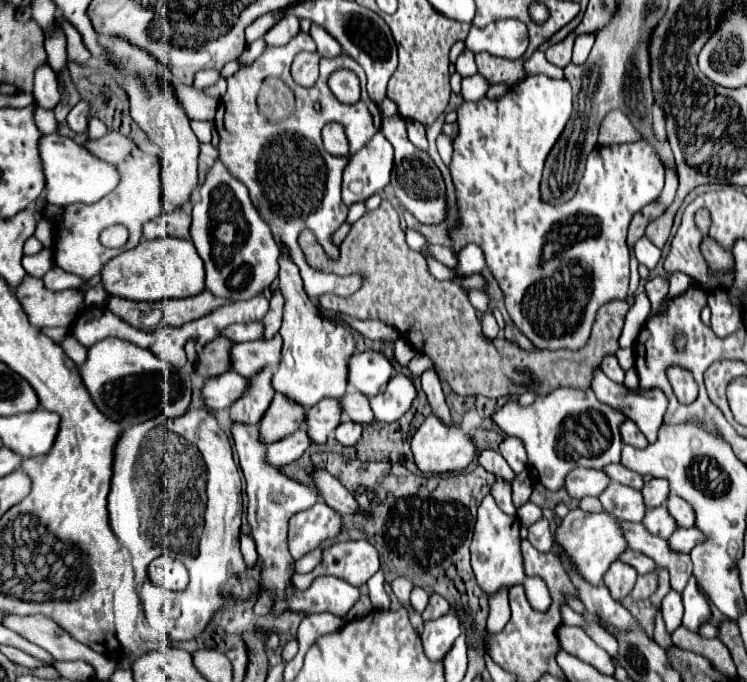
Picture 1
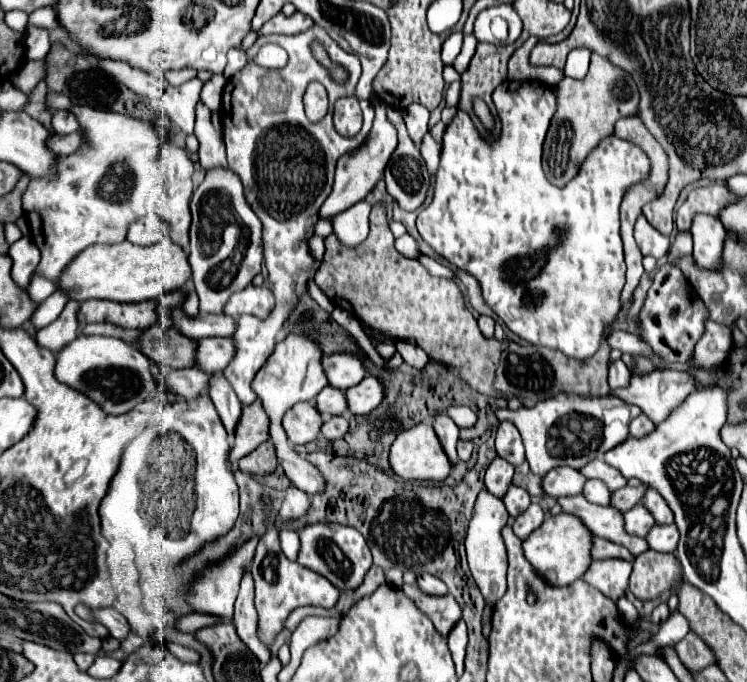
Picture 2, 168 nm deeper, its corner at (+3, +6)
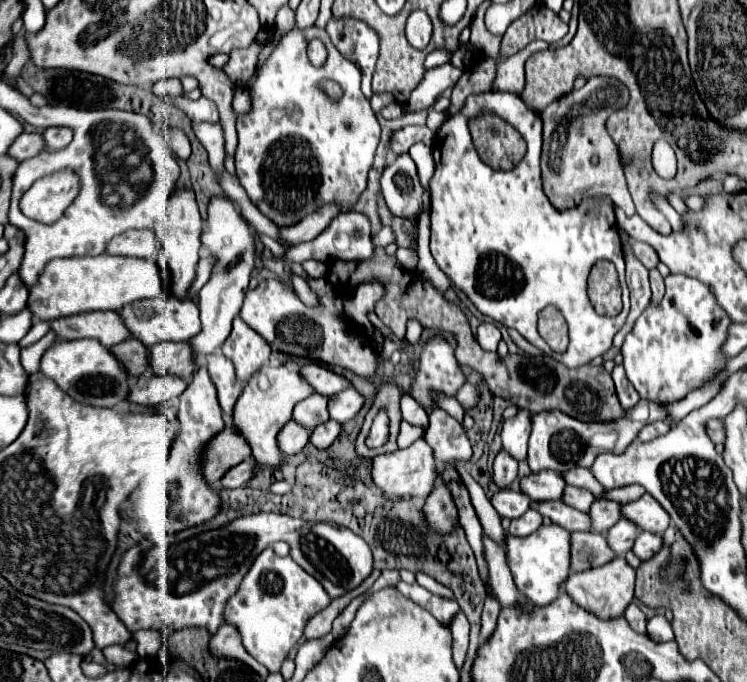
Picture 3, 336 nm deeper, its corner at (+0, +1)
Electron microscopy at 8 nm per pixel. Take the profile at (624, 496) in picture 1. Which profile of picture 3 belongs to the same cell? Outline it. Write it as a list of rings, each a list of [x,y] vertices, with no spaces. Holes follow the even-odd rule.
[[[567,485],[563,491],[563,503],[569,503],[569,507],[575,507],[577,511],[589,511],[591,503],[595,501],[595,497],[587,491],[587,489],[579,489],[579,487],[571,487]]]

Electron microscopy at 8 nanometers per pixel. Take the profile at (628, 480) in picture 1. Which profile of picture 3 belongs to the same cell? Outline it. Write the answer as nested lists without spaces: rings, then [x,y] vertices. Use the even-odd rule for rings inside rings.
[[[577,467],[577,469],[569,469],[569,471],[565,471],[561,477],[565,479],[567,485],[583,487],[583,489],[591,491],[593,495],[601,495],[601,493],[605,491],[605,489],[601,487],[601,483],[597,483],[597,479],[593,479],[593,475],[591,475],[589,469],[581,469],[581,467]]]

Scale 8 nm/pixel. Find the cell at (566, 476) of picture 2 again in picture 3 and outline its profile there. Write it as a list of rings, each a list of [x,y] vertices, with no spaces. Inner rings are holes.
[[[541,471],[531,473],[519,481],[521,493],[525,493],[533,501],[549,501],[549,499],[561,499],[565,481],[557,471]]]

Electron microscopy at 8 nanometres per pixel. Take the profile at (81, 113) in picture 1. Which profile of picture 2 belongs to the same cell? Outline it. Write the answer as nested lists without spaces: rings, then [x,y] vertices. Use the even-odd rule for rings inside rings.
[[[56,110],[54,112],[52,128],[56,134],[72,134],[72,132],[80,130],[78,118],[74,118],[74,114],[70,114],[68,110]]]

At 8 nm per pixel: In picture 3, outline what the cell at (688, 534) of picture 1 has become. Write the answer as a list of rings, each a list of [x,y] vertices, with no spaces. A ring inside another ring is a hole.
[[[643,531],[643,533],[639,533],[639,537],[635,539],[635,545],[633,545],[633,553],[641,559],[641,561],[645,561],[645,559],[651,559],[659,549],[661,549],[661,537],[659,535],[653,535],[653,533],[647,533],[647,531]]]

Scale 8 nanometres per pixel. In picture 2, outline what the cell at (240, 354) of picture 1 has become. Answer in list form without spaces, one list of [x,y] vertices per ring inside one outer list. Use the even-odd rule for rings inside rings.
[[[202,338],[198,340],[196,366],[208,374],[222,374],[234,356],[232,338]]]

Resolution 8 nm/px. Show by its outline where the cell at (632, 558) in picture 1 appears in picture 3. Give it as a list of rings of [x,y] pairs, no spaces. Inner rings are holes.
[[[577,531],[571,533],[571,571],[585,571],[597,565],[605,565],[615,557],[609,549],[605,535]]]

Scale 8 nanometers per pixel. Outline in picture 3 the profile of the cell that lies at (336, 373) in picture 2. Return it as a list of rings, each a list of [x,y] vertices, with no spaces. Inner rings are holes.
[[[309,363],[305,367],[301,367],[301,377],[305,377],[305,381],[313,387],[315,393],[321,393],[325,397],[331,397],[339,391],[343,391],[345,387],[349,387],[347,379],[343,379],[341,375],[329,371],[327,367],[319,365],[319,363]]]

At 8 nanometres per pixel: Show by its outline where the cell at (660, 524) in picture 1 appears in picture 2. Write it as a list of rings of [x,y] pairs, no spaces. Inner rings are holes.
[[[642,504],[634,506],[632,510],[628,510],[628,512],[624,514],[624,522],[626,522],[626,530],[628,530],[630,534],[642,536],[642,538],[656,526],[654,516],[652,516],[650,510],[646,510],[646,506],[642,506]]]

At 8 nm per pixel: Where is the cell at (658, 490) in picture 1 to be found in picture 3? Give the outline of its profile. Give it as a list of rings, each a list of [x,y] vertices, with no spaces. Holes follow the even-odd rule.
[[[595,501],[589,509],[589,517],[593,523],[593,533],[607,533],[609,527],[613,527],[621,517],[621,505],[615,501]]]

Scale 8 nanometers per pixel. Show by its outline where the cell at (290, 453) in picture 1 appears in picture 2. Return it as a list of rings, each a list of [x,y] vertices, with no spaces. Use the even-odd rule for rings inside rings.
[[[268,440],[240,460],[240,470],[260,476],[260,474],[274,472],[276,464],[278,464],[278,460],[274,458],[274,446],[270,446],[270,440]]]

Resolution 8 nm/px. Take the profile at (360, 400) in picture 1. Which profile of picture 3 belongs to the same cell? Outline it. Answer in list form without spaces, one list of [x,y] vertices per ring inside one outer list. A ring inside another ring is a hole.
[[[319,393],[309,395],[301,403],[297,403],[297,407],[293,407],[291,419],[295,423],[301,423],[305,429],[312,431],[319,423],[325,423],[329,419],[329,413],[327,413],[327,397],[323,397]]]

